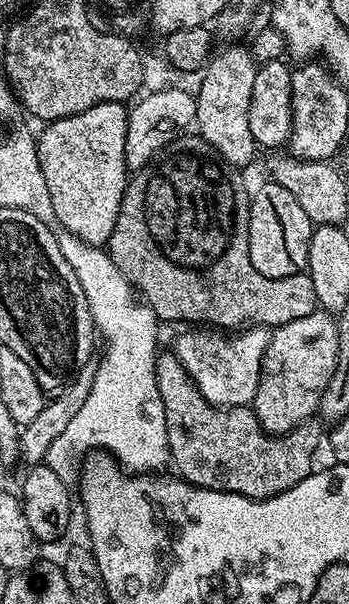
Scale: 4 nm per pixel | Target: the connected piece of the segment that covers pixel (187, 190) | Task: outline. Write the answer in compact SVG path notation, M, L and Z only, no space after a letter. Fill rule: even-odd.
M180 136L175 140L168 143L166 149L153 161L151 164L144 167L143 170L135 171L129 177L128 186L124 190L124 199L122 200L122 204L120 205L120 211L118 212L118 220L114 224L114 232L110 236L110 240L106 244L106 249L108 251L109 256L114 260L114 264L119 268L120 271L128 278L128 281L131 283L133 287L137 291L141 290L144 295L142 295L143 301L151 308L153 312L155 312L157 319L160 322L174 322L177 324L183 324L183 322L188 322L184 324L207 324L212 328L223 328L228 332L236 332L241 328L275 328L281 326L282 324L290 324L290 320L298 320L302 316L310 316L313 312L317 310L316 297L314 296L314 284L310 280L310 276L308 273L303 274L295 274L294 276L286 276L285 278L271 278L270 276L262 276L262 272L258 272L258 268L254 268L254 264L250 264L250 240L248 239L248 215L242 209L242 206L239 206L236 203L236 186L234 183L228 179L228 174L225 167L222 165L222 159L217 154L215 148L213 148L207 140L202 138L201 136L194 136L194 138L184 138L188 136Z

